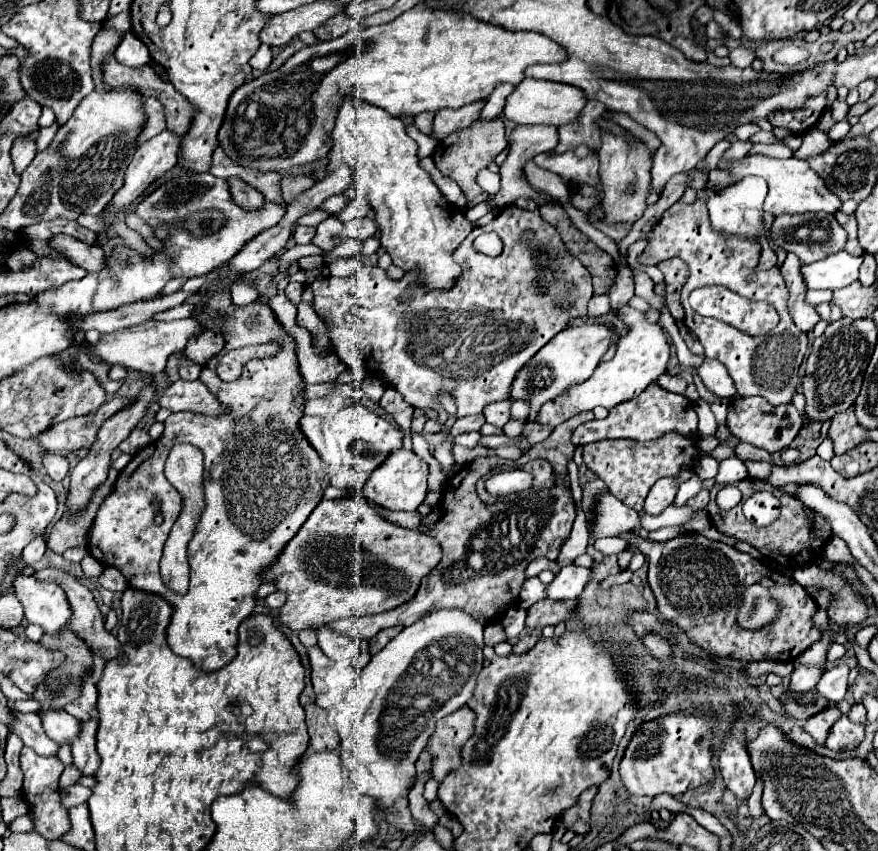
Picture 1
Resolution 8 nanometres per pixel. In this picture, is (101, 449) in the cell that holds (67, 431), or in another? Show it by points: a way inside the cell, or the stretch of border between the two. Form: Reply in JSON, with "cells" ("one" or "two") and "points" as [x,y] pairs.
{"cells":"two","points":[[88,449],[95,442],[97,433],[103,426],[103,423],[106,423],[107,419],[118,414],[119,411],[126,410],[132,404]]}

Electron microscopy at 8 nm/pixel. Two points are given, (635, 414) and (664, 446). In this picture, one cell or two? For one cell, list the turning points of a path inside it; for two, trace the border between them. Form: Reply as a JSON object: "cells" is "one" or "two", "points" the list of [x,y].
{"cells":"two","points":[[584,446],[589,443],[604,441],[605,439],[652,441],[670,432],[678,433],[683,437],[696,437]]}

